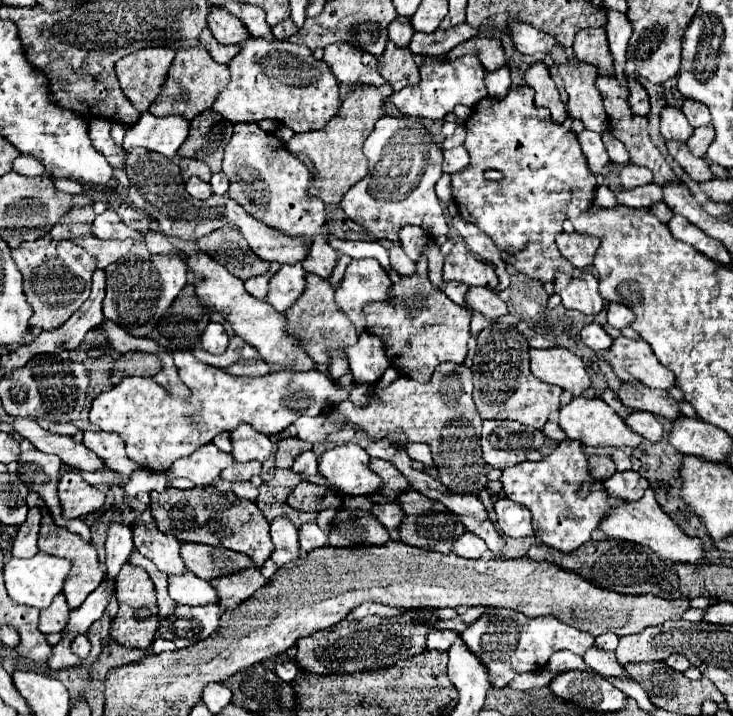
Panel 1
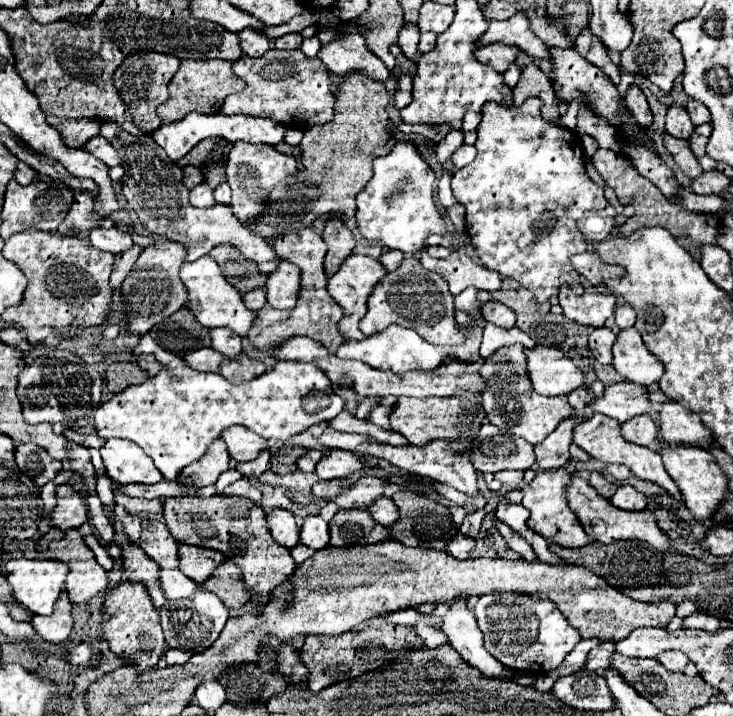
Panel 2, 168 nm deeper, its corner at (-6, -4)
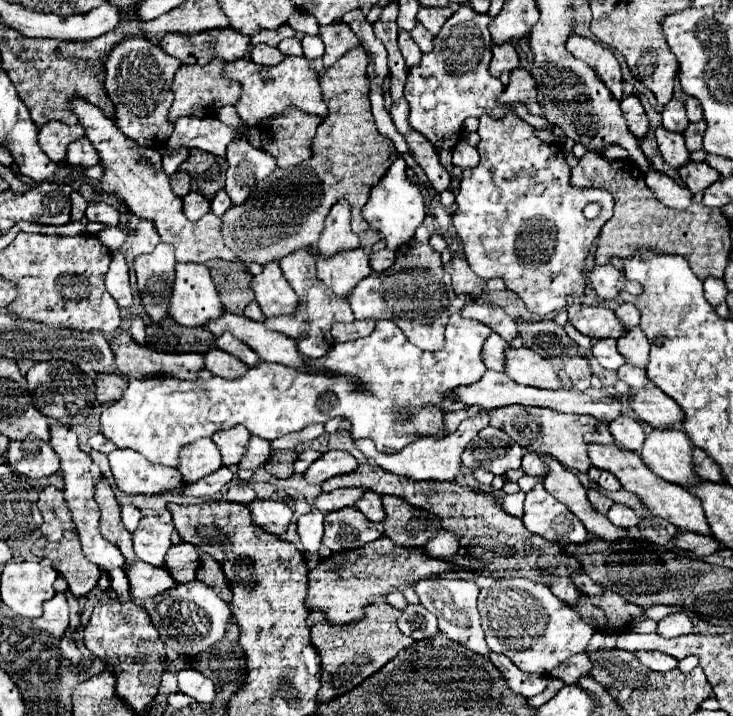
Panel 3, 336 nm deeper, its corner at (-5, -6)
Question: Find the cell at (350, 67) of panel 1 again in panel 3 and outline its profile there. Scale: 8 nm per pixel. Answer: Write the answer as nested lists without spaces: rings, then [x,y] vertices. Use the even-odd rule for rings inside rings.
[[[333,22],[329,26],[321,26],[319,36],[325,42],[325,54],[323,54],[325,66],[331,66],[347,50],[361,44],[359,38],[353,34],[353,30],[345,22]]]

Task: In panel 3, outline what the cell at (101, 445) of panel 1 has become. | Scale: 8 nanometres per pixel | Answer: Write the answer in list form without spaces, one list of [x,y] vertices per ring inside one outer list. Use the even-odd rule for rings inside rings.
[[[113,450],[109,454],[115,486],[125,494],[163,494],[179,492],[187,486],[183,474],[171,466],[151,464],[147,458],[131,450]]]

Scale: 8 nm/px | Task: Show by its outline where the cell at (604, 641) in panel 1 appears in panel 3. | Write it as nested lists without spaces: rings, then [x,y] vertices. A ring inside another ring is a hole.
[[[585,652],[581,654],[575,654],[571,656],[569,660],[565,660],[563,664],[559,664],[557,668],[551,670],[549,676],[553,678],[559,678],[563,680],[565,684],[575,684],[575,680],[587,676],[587,672],[591,670],[591,662],[589,662],[589,656]]]

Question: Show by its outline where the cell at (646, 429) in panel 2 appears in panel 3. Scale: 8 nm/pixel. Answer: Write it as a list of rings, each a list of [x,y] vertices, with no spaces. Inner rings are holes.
[[[617,416],[617,420],[609,422],[609,432],[615,436],[615,442],[631,452],[639,452],[645,440],[643,424],[629,418],[629,416]]]

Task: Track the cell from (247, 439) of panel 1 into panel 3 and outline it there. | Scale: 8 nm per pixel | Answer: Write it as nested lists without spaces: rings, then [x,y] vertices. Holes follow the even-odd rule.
[[[235,426],[229,430],[221,430],[215,432],[211,436],[211,440],[217,444],[219,452],[221,452],[221,460],[225,466],[237,464],[247,448],[247,440],[249,440],[249,432],[243,426]]]

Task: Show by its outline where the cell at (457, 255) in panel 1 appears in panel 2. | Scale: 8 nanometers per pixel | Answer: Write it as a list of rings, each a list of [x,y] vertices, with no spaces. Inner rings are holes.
[[[424,246],[420,254],[420,264],[430,272],[440,274],[450,284],[450,292],[454,296],[468,286],[494,292],[494,290],[500,290],[500,284],[502,284],[500,274],[476,264],[462,250],[454,250],[446,260],[436,260],[428,254],[428,246]]]

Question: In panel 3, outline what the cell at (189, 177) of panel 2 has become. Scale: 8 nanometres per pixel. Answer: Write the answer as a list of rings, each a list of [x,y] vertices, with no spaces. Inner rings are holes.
[[[175,172],[171,176],[171,188],[179,198],[183,198],[191,190],[191,178],[187,176],[187,172]]]

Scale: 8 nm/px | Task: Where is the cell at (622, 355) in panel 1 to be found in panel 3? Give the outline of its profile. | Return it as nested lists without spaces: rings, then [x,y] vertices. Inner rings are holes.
[[[639,326],[627,328],[625,336],[617,340],[617,350],[627,358],[627,362],[633,362],[637,366],[645,366],[649,360],[649,342]]]

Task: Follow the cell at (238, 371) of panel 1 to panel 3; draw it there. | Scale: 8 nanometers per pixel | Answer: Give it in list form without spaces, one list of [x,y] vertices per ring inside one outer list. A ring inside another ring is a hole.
[[[211,346],[207,352],[205,352],[205,368],[215,374],[215,376],[221,376],[221,378],[235,378],[235,376],[243,376],[243,372],[247,370],[247,366],[237,360],[235,356]]]

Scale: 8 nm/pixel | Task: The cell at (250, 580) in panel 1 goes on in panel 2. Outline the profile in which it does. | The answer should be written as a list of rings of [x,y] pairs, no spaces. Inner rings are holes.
[[[226,560],[224,566],[218,566],[214,574],[204,582],[204,588],[214,592],[228,610],[238,610],[246,602],[250,602],[250,592],[246,590],[246,582],[240,574],[240,566]]]

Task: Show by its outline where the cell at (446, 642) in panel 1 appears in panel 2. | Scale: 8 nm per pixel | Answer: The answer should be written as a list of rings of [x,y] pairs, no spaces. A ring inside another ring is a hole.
[[[424,620],[418,622],[418,624],[414,626],[414,630],[416,630],[416,634],[424,640],[426,648],[438,648],[438,646],[444,646],[444,644],[448,642],[448,638],[446,638],[446,634],[444,634],[442,630],[436,630],[436,628],[428,626]]]

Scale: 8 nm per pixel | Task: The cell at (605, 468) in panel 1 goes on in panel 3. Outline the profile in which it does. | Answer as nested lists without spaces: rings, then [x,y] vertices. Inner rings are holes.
[[[587,490],[587,496],[589,496],[591,506],[593,506],[597,512],[601,512],[601,514],[607,514],[609,508],[613,506],[613,502],[611,502],[607,496],[601,496],[597,490]]]

